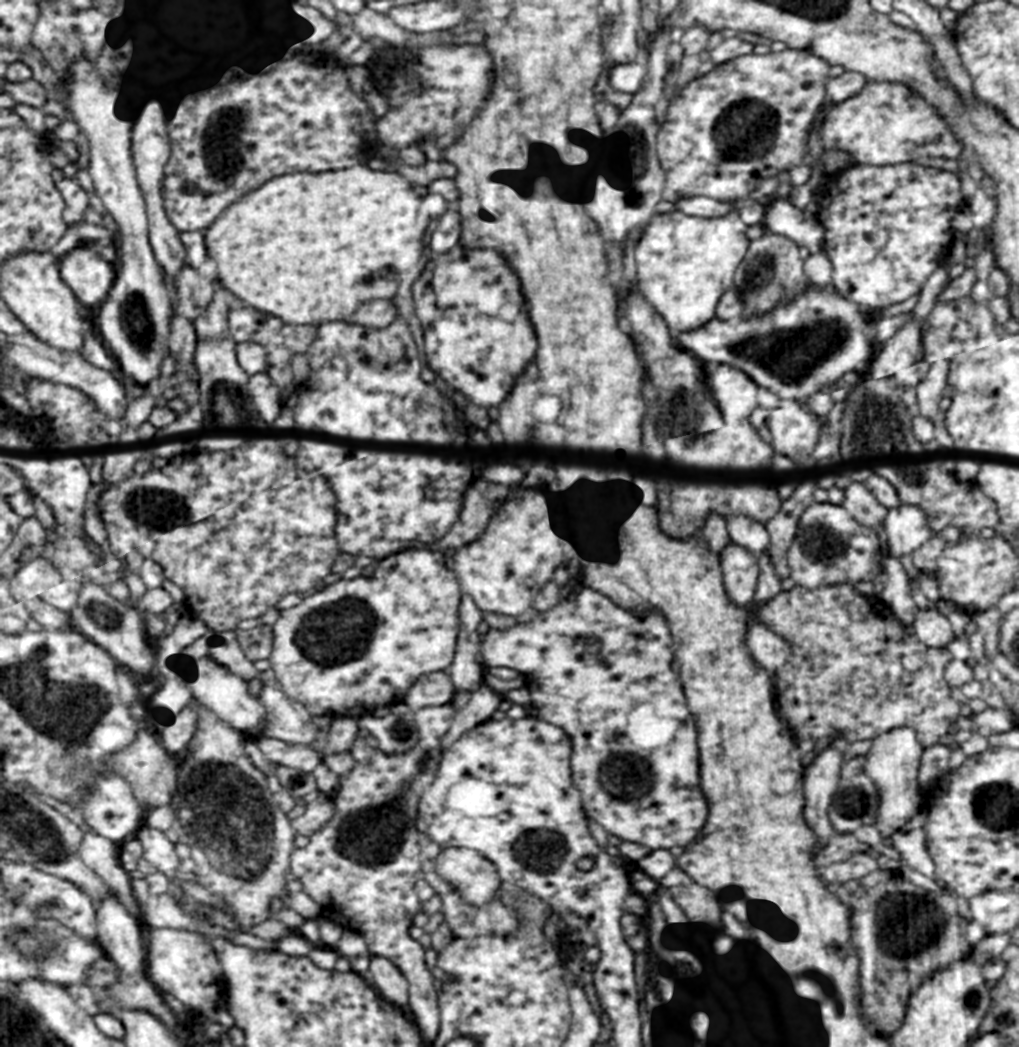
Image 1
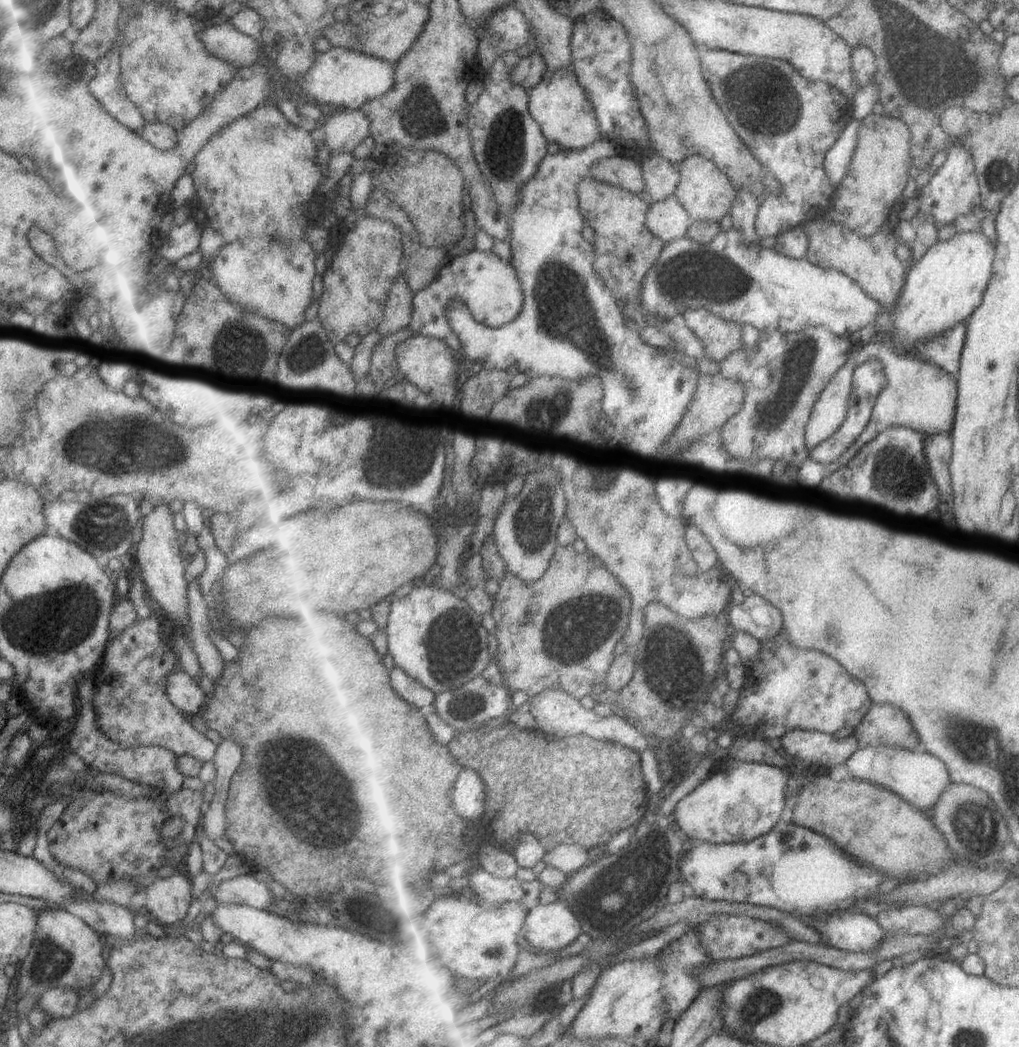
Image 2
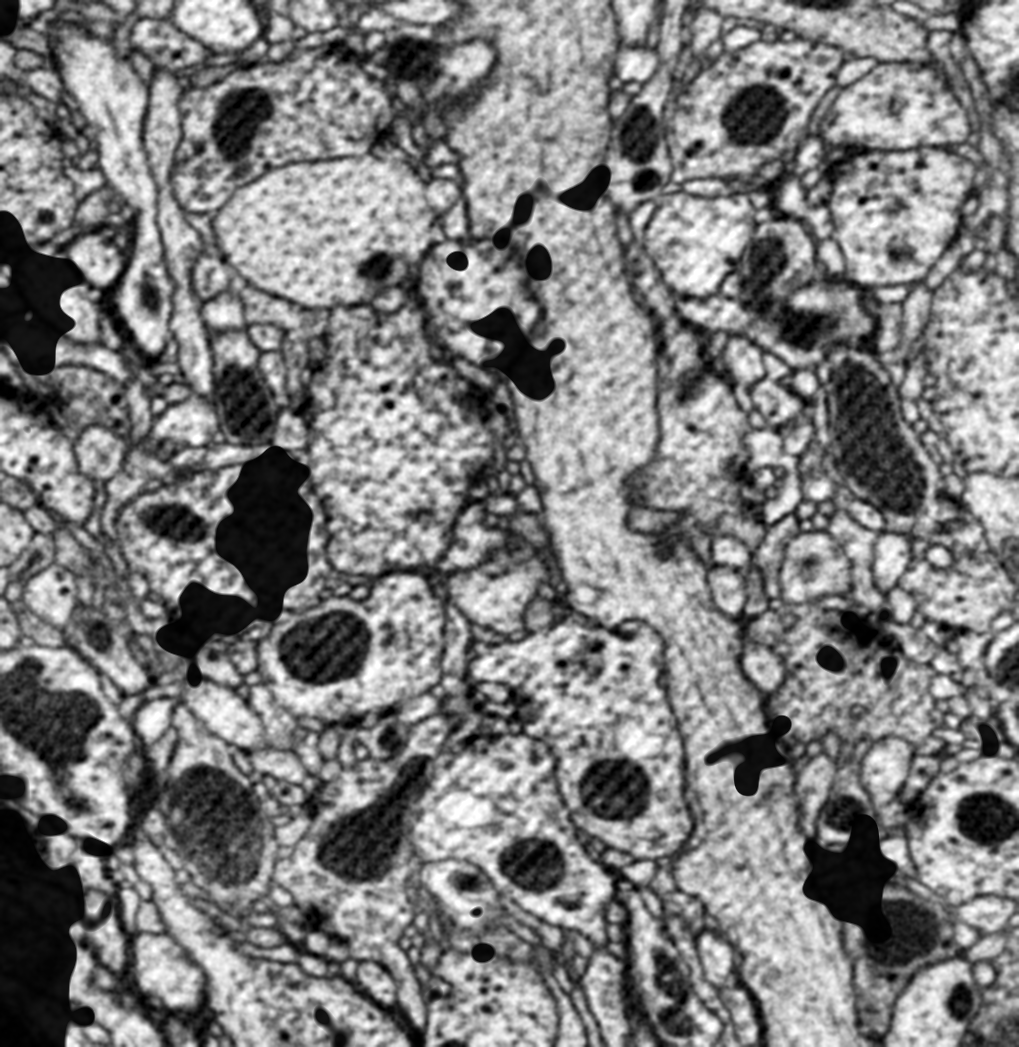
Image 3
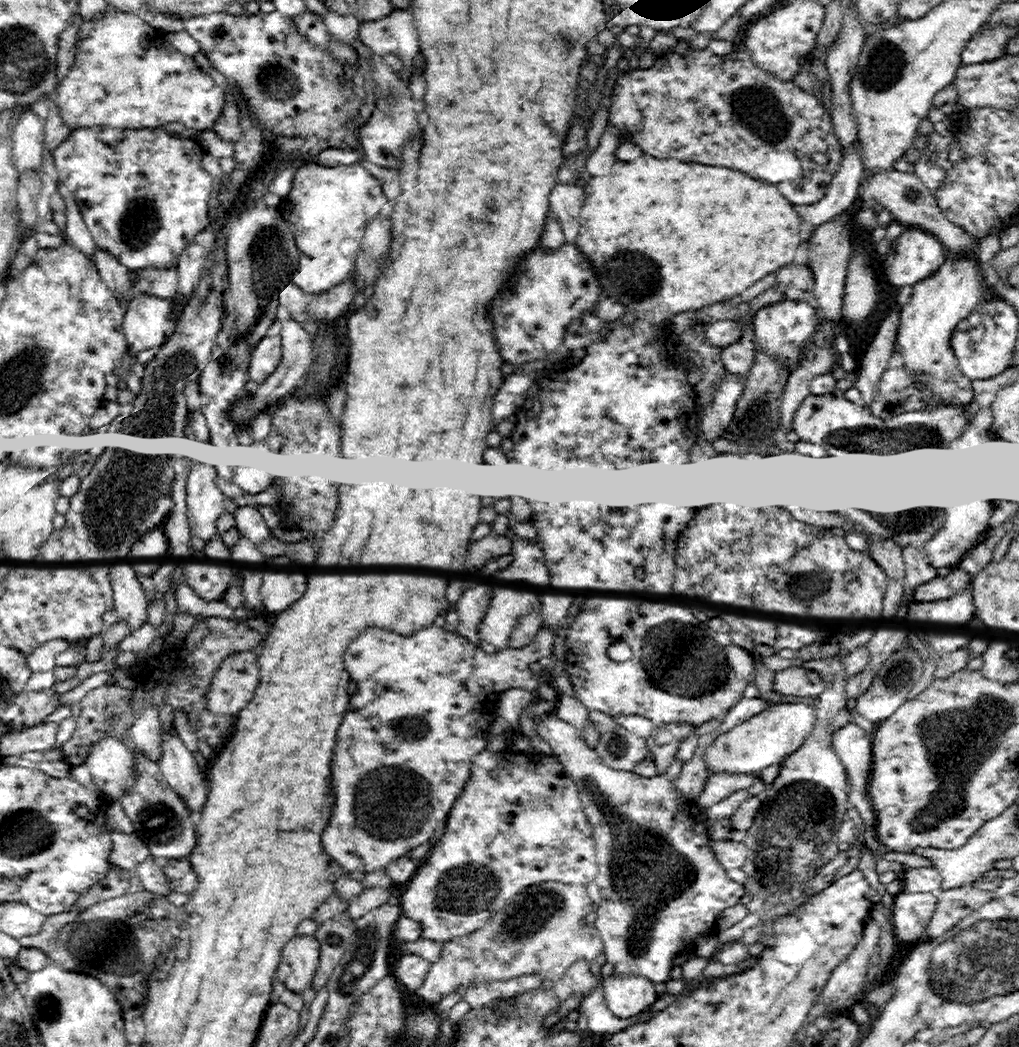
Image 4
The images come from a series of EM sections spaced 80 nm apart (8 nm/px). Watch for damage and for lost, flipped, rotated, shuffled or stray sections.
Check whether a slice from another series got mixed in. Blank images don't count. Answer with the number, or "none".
2

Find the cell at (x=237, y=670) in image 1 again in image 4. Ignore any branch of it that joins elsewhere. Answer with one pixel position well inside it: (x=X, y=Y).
(x=798, y=681)

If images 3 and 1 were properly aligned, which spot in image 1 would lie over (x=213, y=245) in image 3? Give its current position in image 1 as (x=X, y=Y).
(x=202, y=261)

